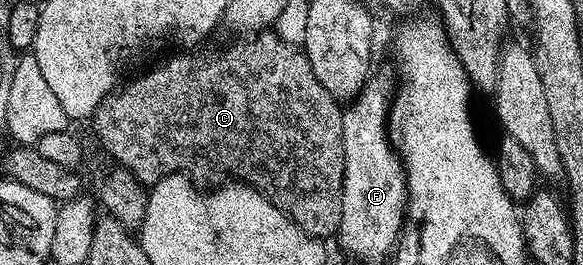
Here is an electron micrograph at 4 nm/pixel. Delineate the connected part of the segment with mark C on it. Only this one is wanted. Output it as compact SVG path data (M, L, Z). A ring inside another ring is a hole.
M259 31L248 41L239 41L236 45L228 47L224 53L216 55L212 61L199 65L195 69L195 61L191 57L171 57L164 65L148 71L144 77L135 77L131 82L120 84L114 91L108 93L103 102L95 108L93 122L95 121L95 133L103 144L103 149L111 153L110 160L118 163L122 168L128 169L136 180L144 187L150 187L169 173L191 171L198 161L211 160L219 169L232 173L232 178L240 182L254 186L260 193L276 205L282 213L294 221L301 231L316 239L327 239L339 228L341 219L341 195L343 194L343 180L345 179L345 147L343 146L343 109L340 102L336 101L329 91L317 81L317 75L313 75L313 67L309 67L309 59L298 44L291 44L281 39L274 31Z

